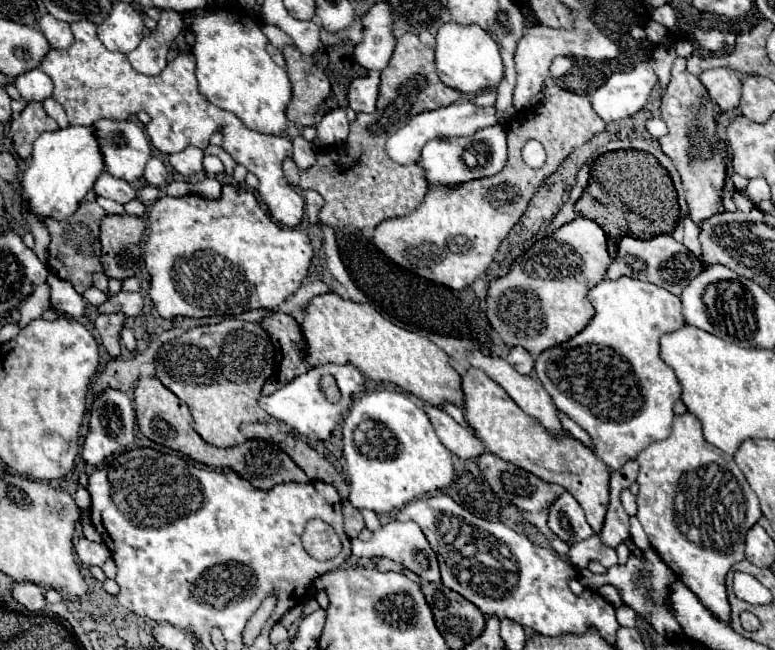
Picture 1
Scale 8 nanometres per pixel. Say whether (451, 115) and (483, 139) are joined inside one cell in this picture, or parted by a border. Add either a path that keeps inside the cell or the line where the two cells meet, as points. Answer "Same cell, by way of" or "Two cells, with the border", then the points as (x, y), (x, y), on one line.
Two cells, with the border (417, 163), (420, 159), (422, 148), (428, 142), (437, 141), (437, 139), (471, 136), (478, 132), (478, 130), (488, 126), (495, 126), (497, 123)

